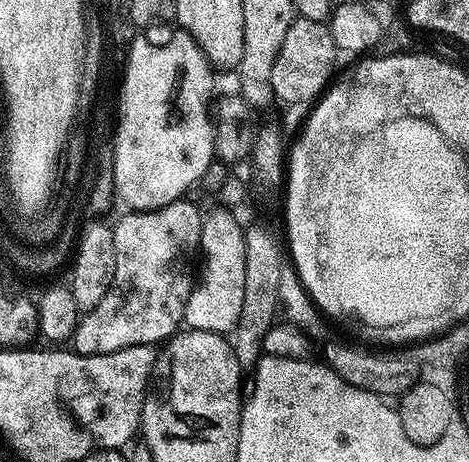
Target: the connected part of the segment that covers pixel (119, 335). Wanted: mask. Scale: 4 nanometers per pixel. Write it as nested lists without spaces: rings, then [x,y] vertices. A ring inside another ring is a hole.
[[[181,200],[178,202],[171,202],[157,210],[138,210],[135,212],[124,212],[117,222],[114,222],[112,231],[114,232],[114,256],[116,257],[116,271],[114,272],[114,280],[112,286],[106,292],[106,296],[102,296],[102,300],[98,304],[98,308],[87,311],[77,321],[76,328],[72,332],[70,339],[71,349],[75,350],[78,354],[110,354],[118,352],[122,348],[130,348],[138,344],[146,344],[151,346],[153,344],[163,343],[165,340],[171,339],[173,335],[181,329],[184,321],[184,309],[188,303],[188,297],[194,285],[194,274],[192,278],[192,257],[197,257],[200,248],[200,227],[202,225],[202,213],[195,206],[194,203],[188,202],[189,200]]]

